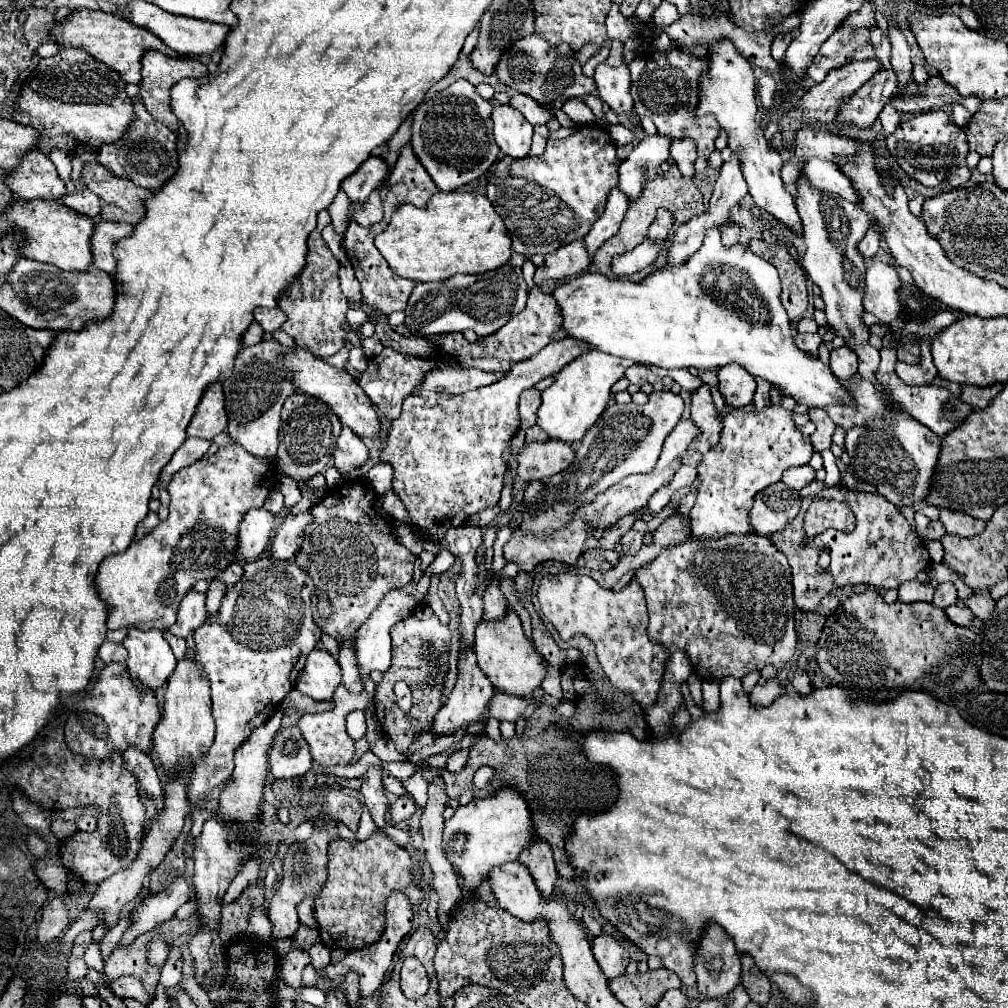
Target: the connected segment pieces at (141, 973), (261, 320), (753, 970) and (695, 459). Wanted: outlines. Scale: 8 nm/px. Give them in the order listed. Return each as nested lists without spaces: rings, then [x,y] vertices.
[[[146,932],[138,936],[128,948],[116,948],[108,960],[104,960],[104,974],[108,984],[112,984],[120,976],[136,976],[144,982],[144,988],[154,994],[160,978],[160,968],[152,968],[146,962],[148,942],[152,940],[154,932]]]
[[[256,308],[254,320],[262,326],[264,332],[274,332],[286,322],[284,312],[280,308]]]
[[[740,954],[742,960],[742,984],[750,998],[764,1006],[770,998],[770,980],[768,976],[756,966],[754,958],[750,954]]]
[[[702,384],[698,390],[694,390],[690,400],[692,400],[692,416],[690,418],[696,422],[696,426],[702,430],[702,434],[700,434],[700,438],[696,442],[692,442],[692,446],[688,448],[688,454],[684,454],[682,462],[696,468],[702,456],[712,446],[718,444],[722,424],[718,420],[716,408],[712,404],[710,386],[708,384]]]

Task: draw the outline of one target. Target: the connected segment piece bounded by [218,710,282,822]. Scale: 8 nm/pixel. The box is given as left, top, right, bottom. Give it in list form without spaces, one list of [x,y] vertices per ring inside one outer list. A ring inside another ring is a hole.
[[[276,710],[276,714],[264,726],[258,726],[248,736],[248,740],[242,742],[242,746],[236,750],[236,754],[234,754],[236,768],[234,768],[230,786],[226,786],[220,794],[220,812],[218,812],[220,818],[232,820],[232,822],[248,822],[248,818],[252,818],[252,814],[256,814],[256,818],[262,820],[262,806],[260,804],[264,802],[262,788],[264,788],[264,778],[266,778],[266,768],[268,768],[266,750],[272,742],[272,736],[280,728],[280,720],[282,720],[282,712]]]

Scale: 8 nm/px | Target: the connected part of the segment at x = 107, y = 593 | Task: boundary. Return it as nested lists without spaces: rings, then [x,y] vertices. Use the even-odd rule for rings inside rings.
[[[232,444],[232,446],[226,446],[226,448],[220,448],[214,456],[204,456],[202,460],[194,462],[192,466],[186,466],[182,470],[178,470],[174,476],[172,476],[172,482],[168,484],[168,494],[170,494],[170,516],[164,524],[158,524],[148,536],[144,536],[142,540],[138,542],[132,542],[130,548],[124,552],[124,554],[114,554],[114,556],[108,556],[106,560],[102,560],[100,564],[100,570],[96,574],[96,588],[100,588],[100,596],[108,602],[108,608],[110,608],[110,614],[108,614],[108,622],[106,626],[108,630],[118,630],[118,628],[126,628],[126,626],[134,626],[134,628],[140,628],[140,630],[152,630],[152,628],[160,628],[160,630],[166,630],[168,626],[172,626],[176,622],[176,612],[178,612],[178,606],[182,602],[182,598],[188,594],[188,590],[192,590],[192,586],[198,582],[198,580],[214,580],[218,578],[236,558],[236,546],[238,546],[238,526],[244,518],[244,514],[250,510],[250,508],[258,508],[264,504],[264,500],[268,498],[270,494],[270,488],[276,484],[276,476],[272,474],[270,470],[270,462],[264,458],[256,458],[252,454],[248,454],[240,444]]]

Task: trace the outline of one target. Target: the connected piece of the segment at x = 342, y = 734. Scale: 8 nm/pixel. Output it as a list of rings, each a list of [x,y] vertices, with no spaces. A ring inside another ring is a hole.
[[[340,684],[336,690],[334,690],[334,696],[332,696],[332,704],[334,708],[328,710],[328,712],[320,712],[320,714],[302,714],[298,726],[300,726],[300,732],[302,736],[306,738],[308,746],[310,746],[310,754],[312,758],[320,764],[320,766],[346,766],[352,762],[354,758],[354,740],[348,736],[346,732],[346,716],[352,712],[352,710],[358,710],[358,708],[370,708],[374,705],[374,698],[372,703],[372,696],[370,694],[360,694],[360,696],[348,696],[348,690]]]

